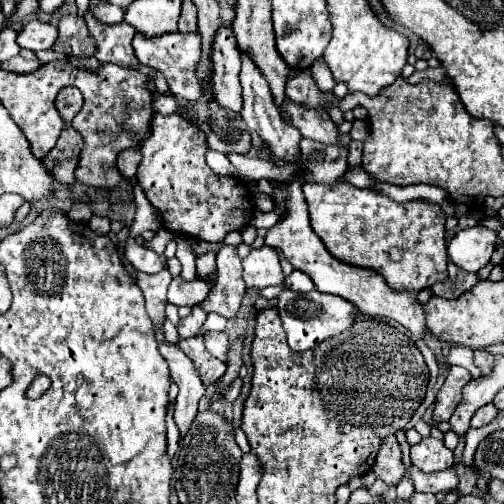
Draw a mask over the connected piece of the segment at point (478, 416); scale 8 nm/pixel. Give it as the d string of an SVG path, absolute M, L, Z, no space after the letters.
M489 403L489 405L485 405L483 409L479 409L475 415L473 415L473 421L471 421L471 427L483 427L483 425L487 425L487 423L491 423L493 419L495 419L495 415L497 415L499 411L495 409L495 405L493 403Z

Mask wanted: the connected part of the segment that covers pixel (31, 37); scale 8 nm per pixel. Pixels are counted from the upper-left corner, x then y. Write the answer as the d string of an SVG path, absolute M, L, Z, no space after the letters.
M41 21L27 23L17 35L19 47L35 51L35 53L43 49L51 49L55 41L57 41L57 27L53 27L51 23L41 23Z

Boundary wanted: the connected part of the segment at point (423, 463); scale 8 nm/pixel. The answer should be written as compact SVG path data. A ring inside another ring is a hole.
M427 437L411 447L411 465L423 473L437 473L453 467L453 451L449 451L443 441Z

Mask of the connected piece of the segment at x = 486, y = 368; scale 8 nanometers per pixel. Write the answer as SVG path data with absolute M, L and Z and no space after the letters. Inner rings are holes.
M477 351L475 353L475 365L481 369L481 377L491 375L491 371L493 371L493 355L489 355L487 351Z

